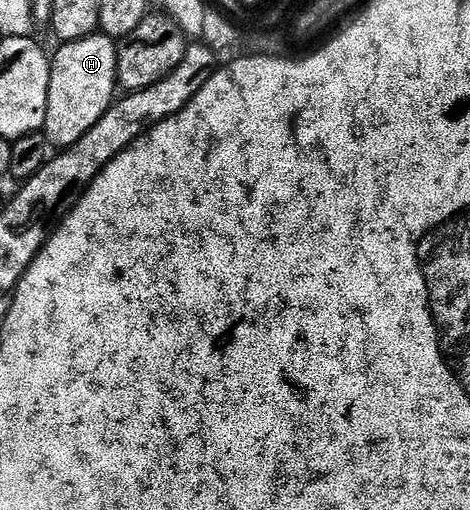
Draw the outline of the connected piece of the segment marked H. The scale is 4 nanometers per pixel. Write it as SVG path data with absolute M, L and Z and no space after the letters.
M99 31L90 37L67 41L57 46L50 62L48 111L44 132L46 140L55 150L61 151L75 145L99 119L107 113L116 100L118 76L118 47L113 37Z

